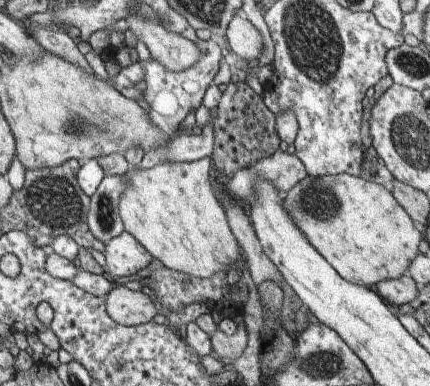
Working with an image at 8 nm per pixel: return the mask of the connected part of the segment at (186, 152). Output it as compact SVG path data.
M217 106L210 110L210 120L202 128L200 135L174 135L174 139L171 139L166 146L145 153L139 167L147 170L162 161L194 162L210 157L214 151L214 123L218 111Z

